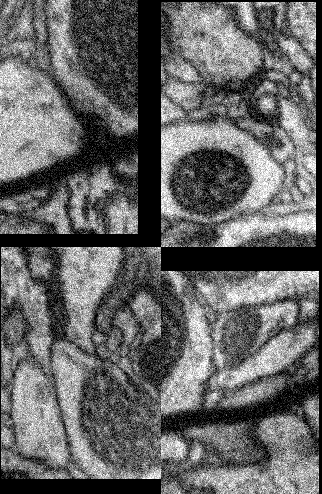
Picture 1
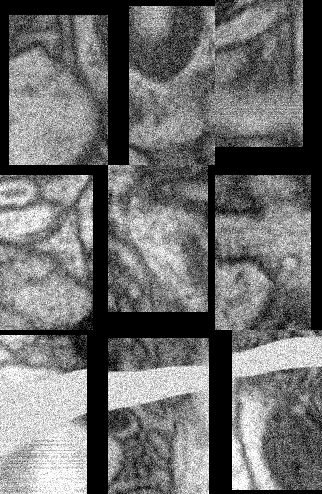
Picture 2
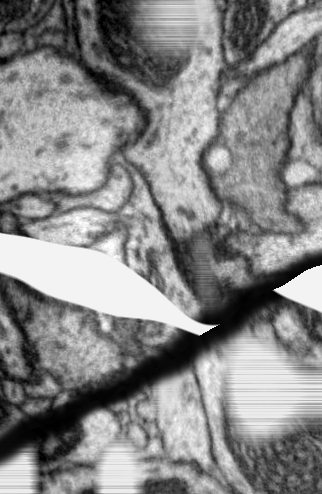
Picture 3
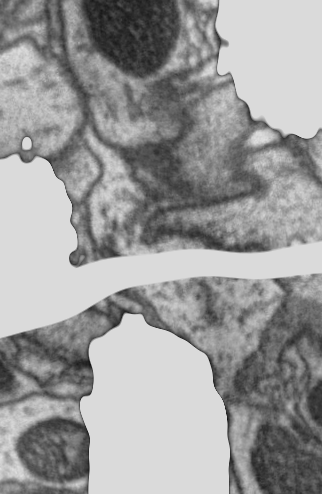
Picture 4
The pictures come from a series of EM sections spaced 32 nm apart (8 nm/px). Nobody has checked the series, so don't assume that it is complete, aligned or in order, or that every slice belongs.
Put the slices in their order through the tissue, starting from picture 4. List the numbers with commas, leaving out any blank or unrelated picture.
4, 2, 1, 3

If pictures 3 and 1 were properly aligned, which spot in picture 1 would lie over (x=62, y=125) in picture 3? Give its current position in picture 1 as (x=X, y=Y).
(x=35, y=130)

